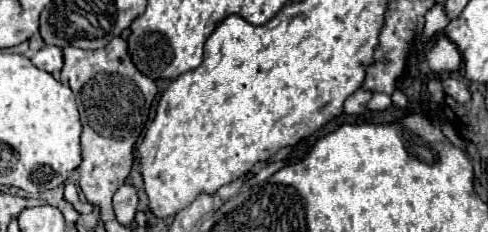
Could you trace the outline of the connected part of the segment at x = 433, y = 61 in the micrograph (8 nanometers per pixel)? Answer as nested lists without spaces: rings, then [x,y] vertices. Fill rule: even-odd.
[[[438,35],[436,41],[430,43],[428,47],[426,61],[434,73],[444,73],[444,71],[458,71],[462,57],[450,39],[446,39],[444,35]]]

